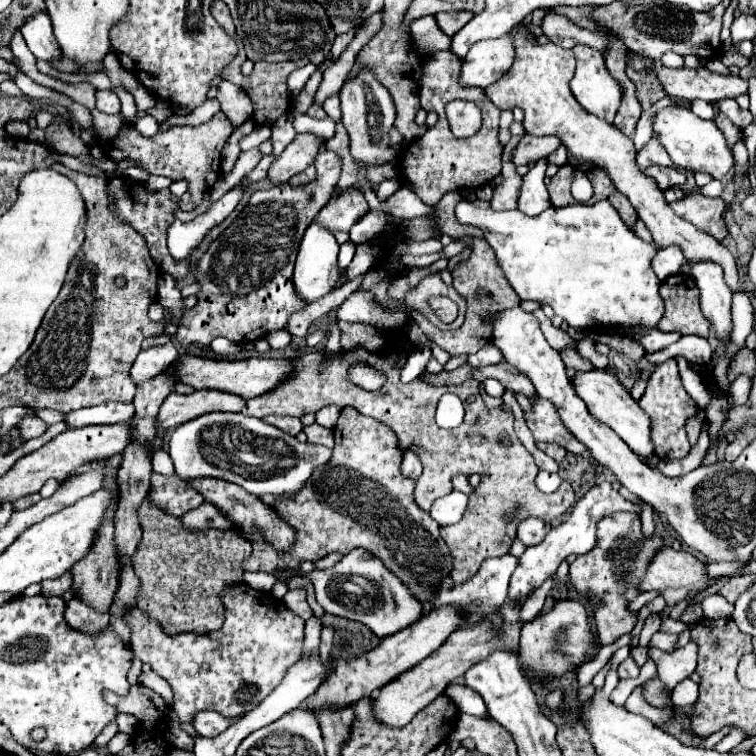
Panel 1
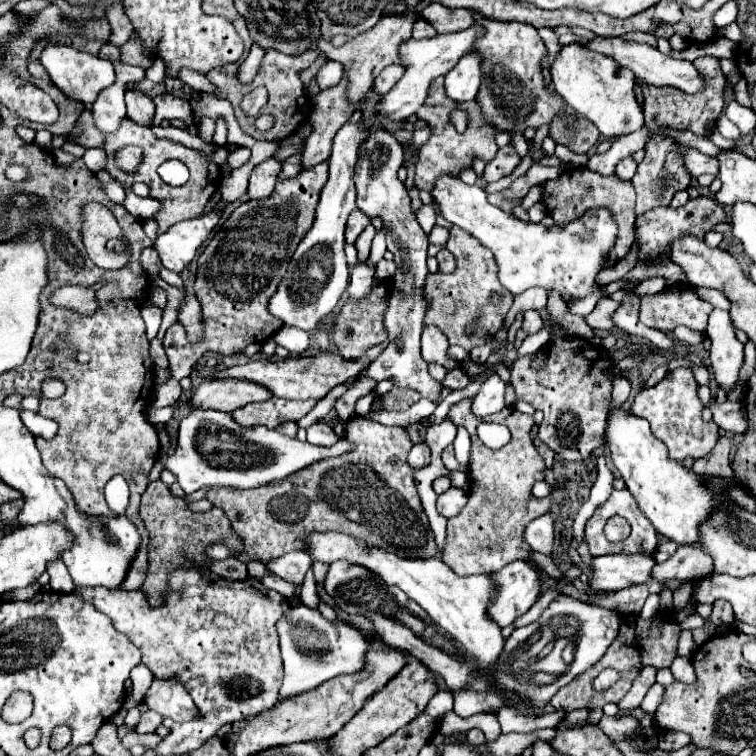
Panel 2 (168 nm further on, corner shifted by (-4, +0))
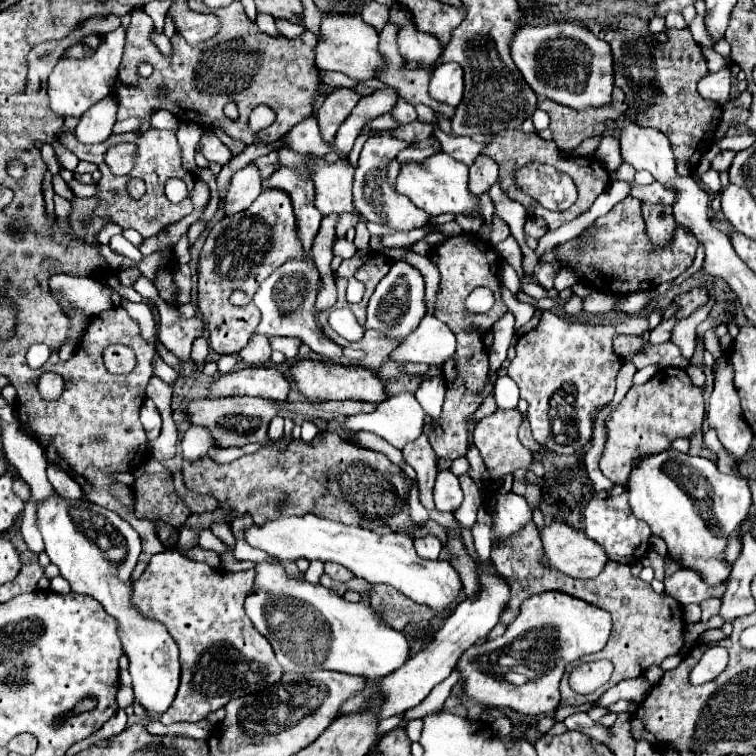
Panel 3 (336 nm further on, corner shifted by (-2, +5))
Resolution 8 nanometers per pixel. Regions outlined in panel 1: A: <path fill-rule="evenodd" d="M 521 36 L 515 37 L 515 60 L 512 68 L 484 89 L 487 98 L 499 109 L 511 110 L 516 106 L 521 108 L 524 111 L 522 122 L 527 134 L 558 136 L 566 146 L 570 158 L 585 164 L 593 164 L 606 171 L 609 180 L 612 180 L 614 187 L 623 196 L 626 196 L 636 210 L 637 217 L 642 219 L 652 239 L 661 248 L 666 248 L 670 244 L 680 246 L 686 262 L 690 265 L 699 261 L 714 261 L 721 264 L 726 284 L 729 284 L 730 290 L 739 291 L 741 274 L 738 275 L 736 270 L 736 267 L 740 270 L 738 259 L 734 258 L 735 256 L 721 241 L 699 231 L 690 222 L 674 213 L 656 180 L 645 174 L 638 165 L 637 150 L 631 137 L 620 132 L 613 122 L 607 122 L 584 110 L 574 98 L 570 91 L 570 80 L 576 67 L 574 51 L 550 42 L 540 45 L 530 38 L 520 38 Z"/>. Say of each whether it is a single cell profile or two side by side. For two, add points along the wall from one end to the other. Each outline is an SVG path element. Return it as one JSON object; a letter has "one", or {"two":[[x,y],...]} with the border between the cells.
{"A":"one"}

